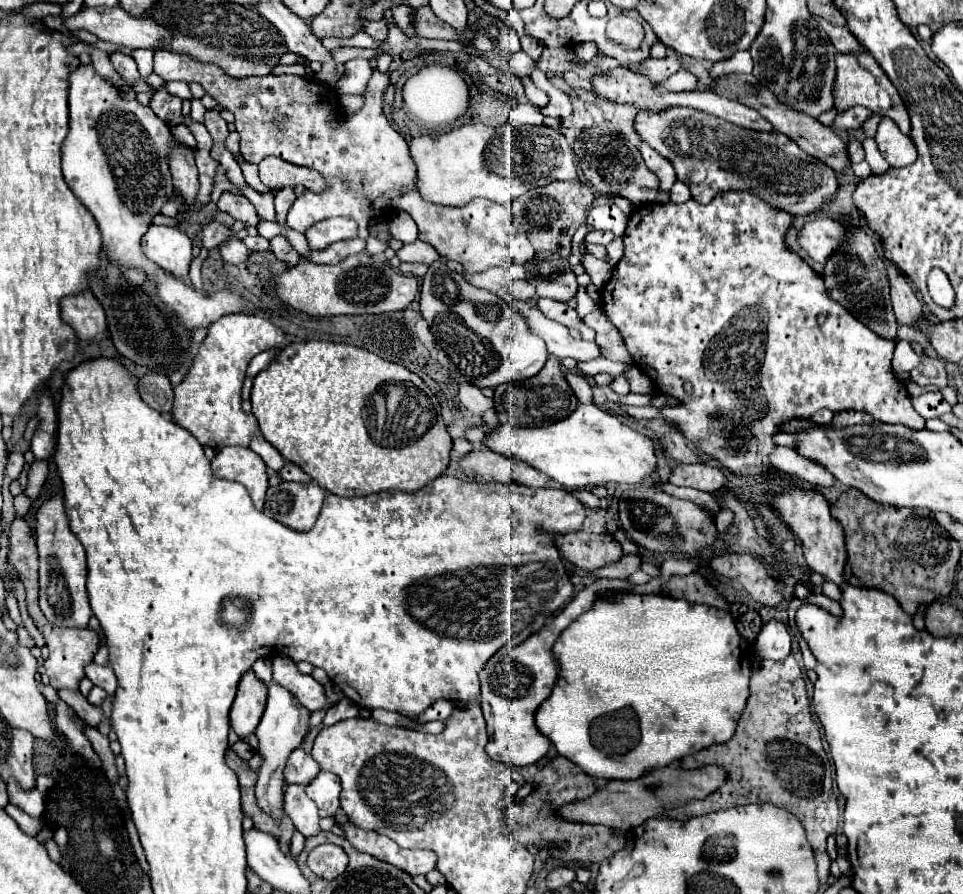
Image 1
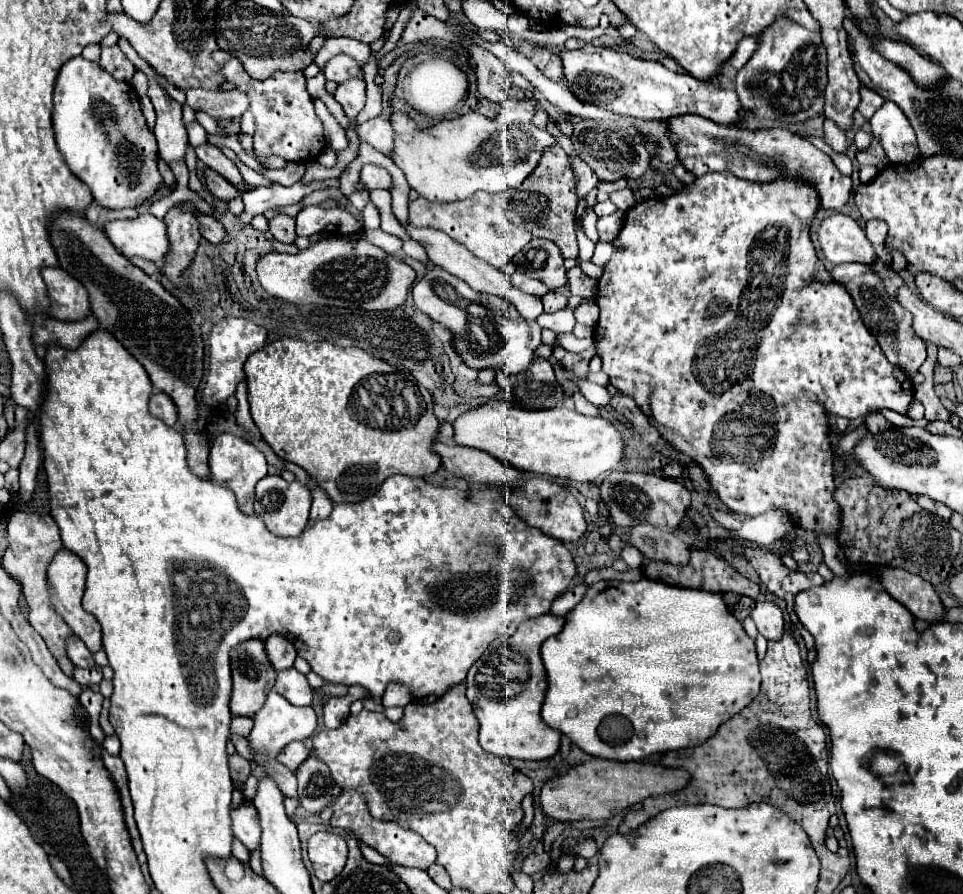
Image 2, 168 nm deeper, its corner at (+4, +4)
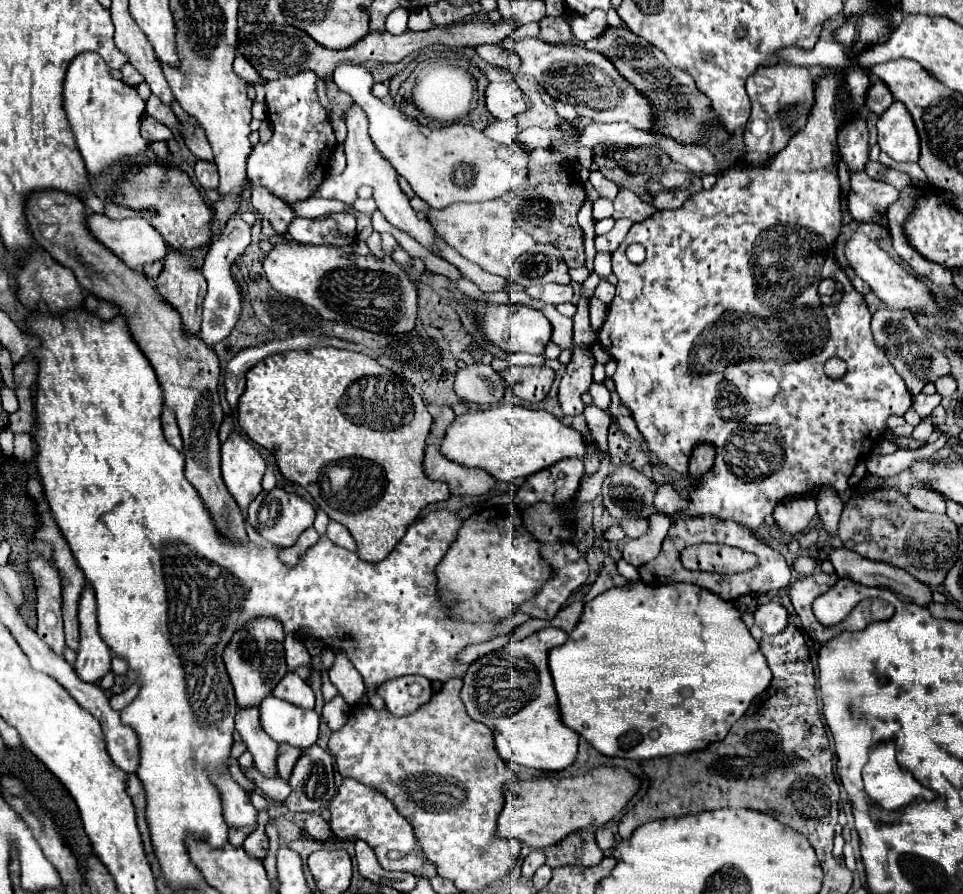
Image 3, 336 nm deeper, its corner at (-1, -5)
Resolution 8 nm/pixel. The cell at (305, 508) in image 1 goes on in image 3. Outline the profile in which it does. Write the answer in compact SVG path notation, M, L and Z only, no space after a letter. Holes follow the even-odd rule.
M274 487L272 491L262 491L248 507L248 521L252 523L252 527L270 543L280 545L280 543L288 543L290 547L296 543L296 539L300 537L300 533L304 533L308 527L312 527L314 523L314 507L294 495L294 493L286 493L280 487Z

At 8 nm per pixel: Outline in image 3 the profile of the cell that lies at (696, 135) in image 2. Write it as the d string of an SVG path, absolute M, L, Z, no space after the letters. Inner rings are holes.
M850 171L850 191L846 207L854 221L878 221L878 211L886 209L898 199L898 191L886 183L870 179L864 171Z

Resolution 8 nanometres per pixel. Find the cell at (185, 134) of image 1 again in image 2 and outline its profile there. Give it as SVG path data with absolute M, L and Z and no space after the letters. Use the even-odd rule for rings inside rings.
M205 144L205 146L197 146L195 152L197 152L197 158L199 158L205 166L209 166L209 168L213 168L215 172L223 174L223 178L227 178L229 182L233 182L233 184L245 184L245 180L241 178L237 166L235 166L219 148L215 148L215 146L211 146L211 144Z

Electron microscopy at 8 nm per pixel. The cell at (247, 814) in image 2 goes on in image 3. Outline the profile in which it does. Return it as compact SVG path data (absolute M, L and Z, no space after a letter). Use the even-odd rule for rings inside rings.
M212 775L212 781L218 785L222 793L222 805L224 805L224 819L228 827L242 829L242 827L258 827L258 811L250 803L250 795L244 793L244 789L232 781L228 775Z

